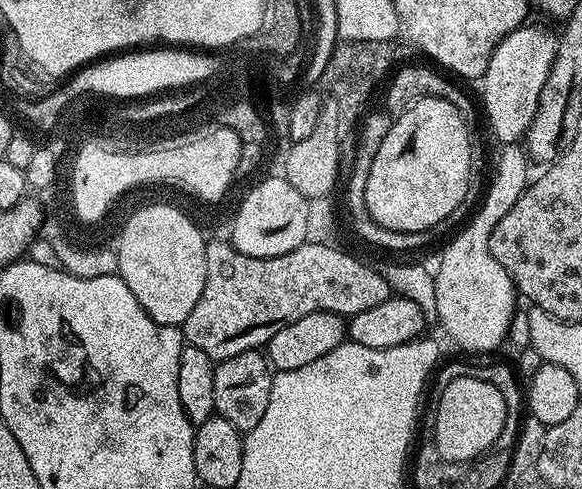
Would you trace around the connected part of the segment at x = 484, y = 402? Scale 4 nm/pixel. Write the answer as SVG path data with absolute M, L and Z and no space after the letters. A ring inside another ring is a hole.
M459 377L438 392L439 404L434 404L436 429L433 436L433 451L445 463L470 463L485 454L489 445L501 436L505 425L505 400L497 385L474 377Z

